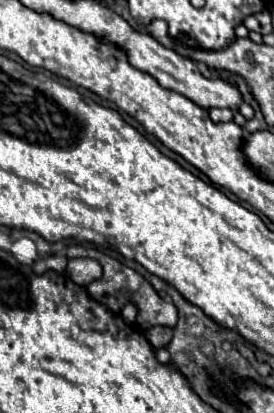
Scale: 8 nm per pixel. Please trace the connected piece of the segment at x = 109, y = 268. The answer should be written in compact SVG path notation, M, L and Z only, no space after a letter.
M71 245L71 247L67 249L67 257L89 257L89 259L99 261L99 265L103 267L103 275L87 287L89 295L91 295L95 301L107 305L107 307L109 307L111 311L115 311L115 313L121 311L127 303L133 303L133 305L139 309L137 323L139 323L143 329L151 329L151 327L157 327L157 325L175 327L175 323L177 323L177 309L175 309L175 305L169 303L169 301L165 301L165 299L161 299L161 297L157 295L157 291L155 291L137 271L133 271L131 267L119 263L119 261L113 259L113 257L107 257L105 253L93 249L93 247L85 247L85 245Z

